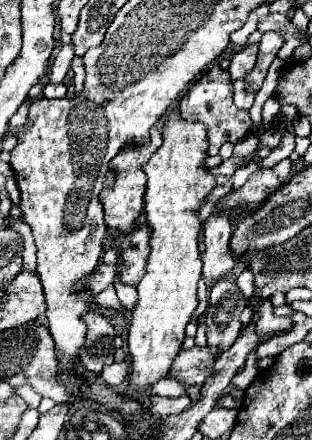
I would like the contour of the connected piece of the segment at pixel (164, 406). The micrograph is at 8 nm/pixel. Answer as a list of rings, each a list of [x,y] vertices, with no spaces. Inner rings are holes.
[[[182,395],[176,398],[170,397],[160,397],[155,396],[152,401],[150,401],[150,411],[154,413],[154,415],[162,415],[162,417],[166,417],[166,415],[174,415],[180,413],[180,411],[184,411],[184,407],[190,403],[190,399],[188,399],[188,395]]]

